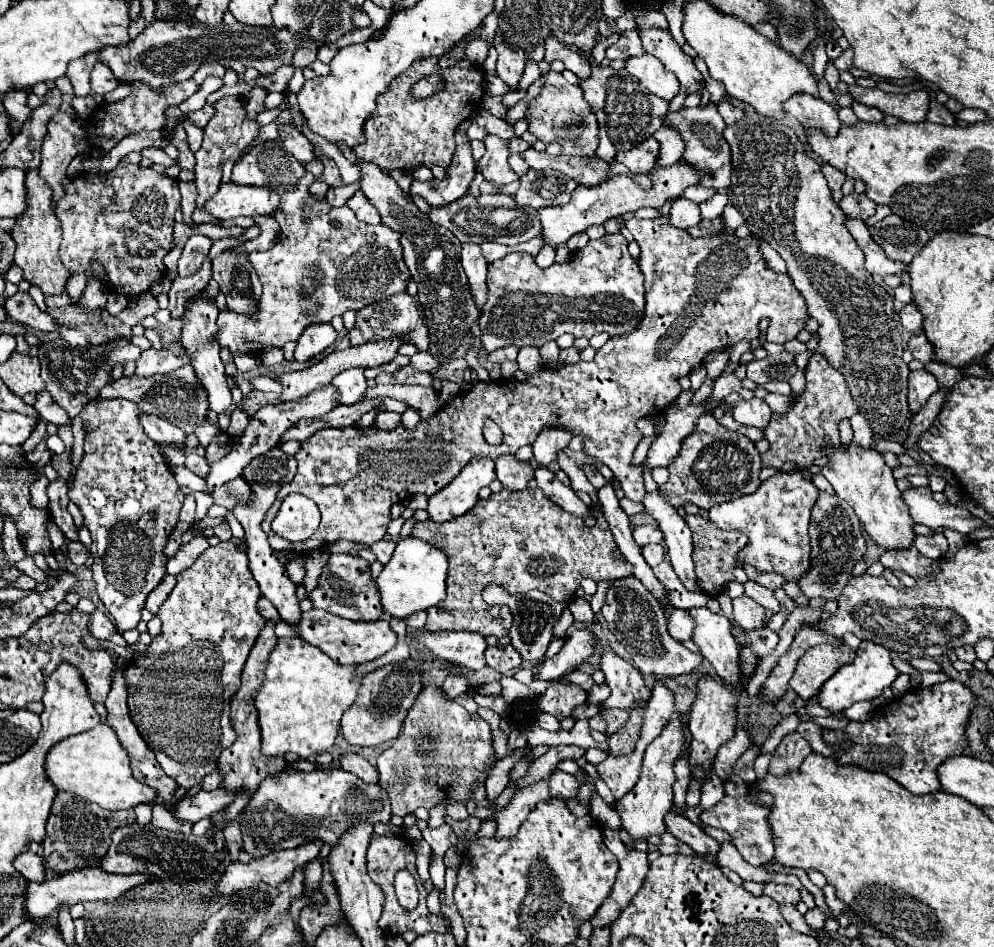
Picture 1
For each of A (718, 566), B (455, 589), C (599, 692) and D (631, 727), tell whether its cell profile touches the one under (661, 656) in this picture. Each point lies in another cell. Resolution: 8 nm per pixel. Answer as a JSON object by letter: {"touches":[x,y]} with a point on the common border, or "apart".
{"A":"apart","B":{"touches":[620,577]},"C":"apart","D":"apart"}

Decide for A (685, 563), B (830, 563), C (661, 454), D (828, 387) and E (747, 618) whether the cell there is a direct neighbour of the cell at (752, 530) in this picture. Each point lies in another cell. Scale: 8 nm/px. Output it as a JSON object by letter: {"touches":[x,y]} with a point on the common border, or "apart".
{"A":"apart","B":{"touches":[809,539]},"C":"apart","D":{"touches":[789,471]},"E":"apart"}

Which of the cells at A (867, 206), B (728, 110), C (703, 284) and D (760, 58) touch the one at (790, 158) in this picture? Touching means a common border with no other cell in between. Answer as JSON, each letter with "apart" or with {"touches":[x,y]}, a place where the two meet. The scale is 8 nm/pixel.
{"A":{"touches":[842,211]},"B":{"touches":[738,118]},"C":{"touches":[799,292]},"D":{"touches":[757,111]}}

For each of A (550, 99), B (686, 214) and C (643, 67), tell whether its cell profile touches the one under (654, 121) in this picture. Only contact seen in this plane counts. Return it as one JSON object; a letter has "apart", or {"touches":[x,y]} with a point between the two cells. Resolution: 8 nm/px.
{"A":{"touches":[594,115]},"B":"apart","C":{"touches":[649,91]}}

